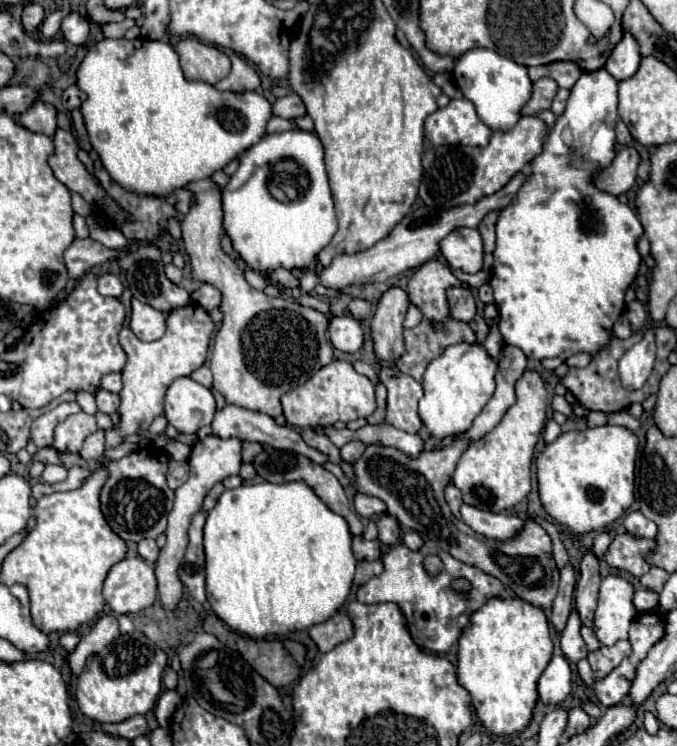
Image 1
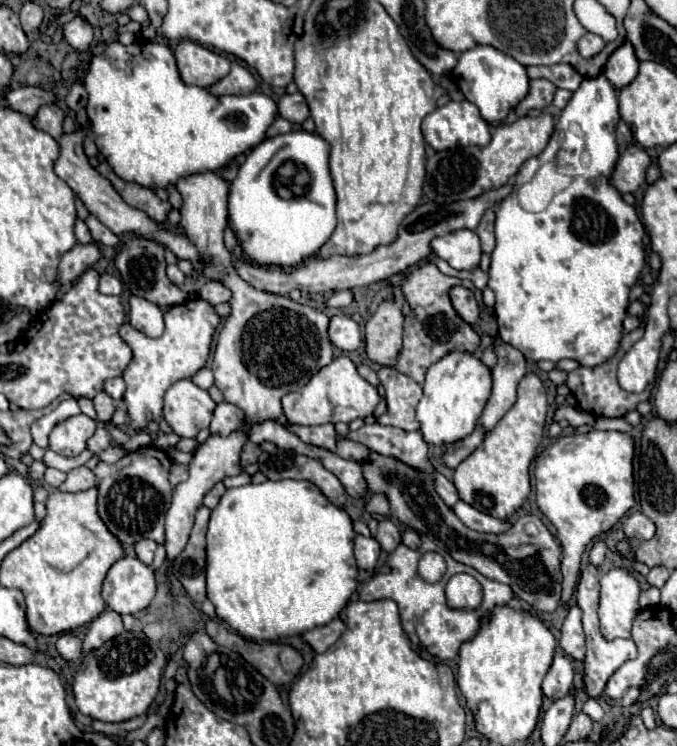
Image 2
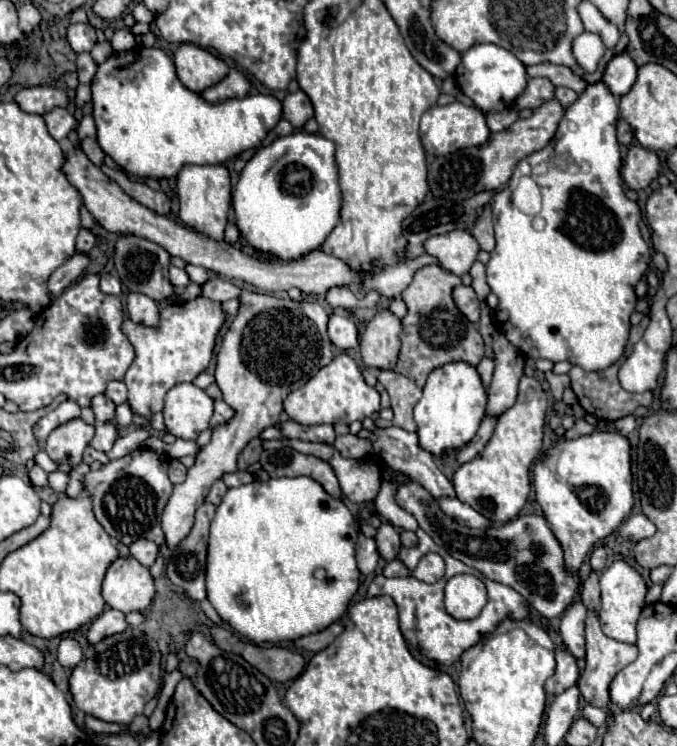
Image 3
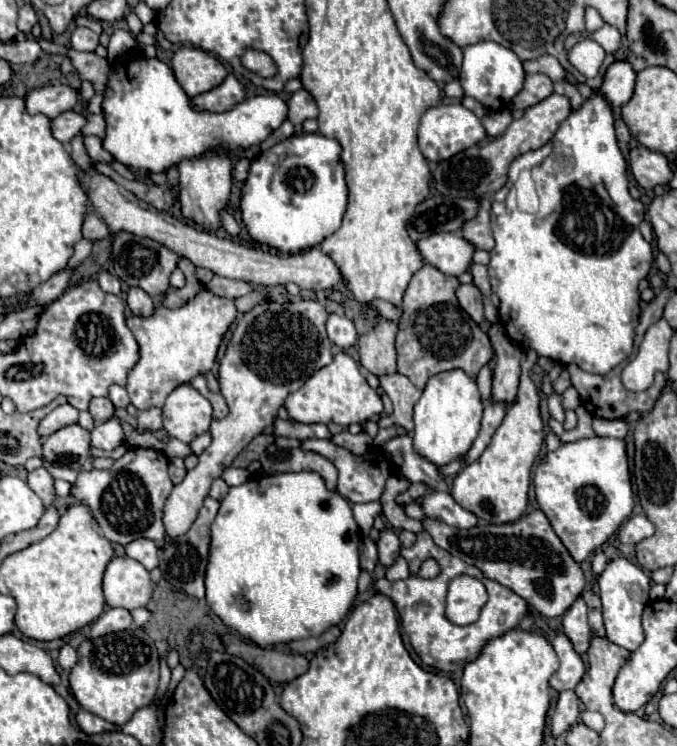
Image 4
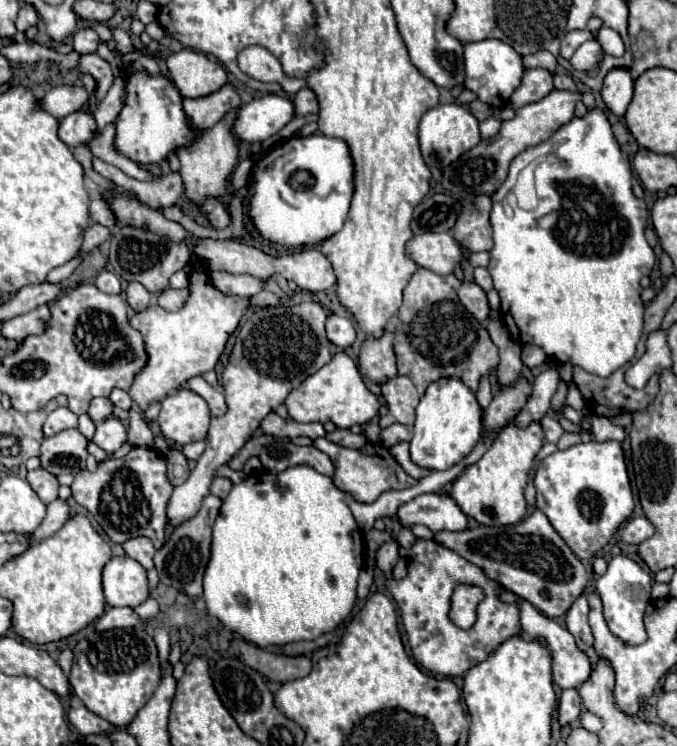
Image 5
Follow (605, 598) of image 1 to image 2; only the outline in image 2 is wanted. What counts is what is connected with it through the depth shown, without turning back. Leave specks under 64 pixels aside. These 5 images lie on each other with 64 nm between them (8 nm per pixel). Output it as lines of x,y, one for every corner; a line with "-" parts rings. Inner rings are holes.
612,568
600,578
600,630
606,640
630,638
630,626
640,612
640,586
622,568

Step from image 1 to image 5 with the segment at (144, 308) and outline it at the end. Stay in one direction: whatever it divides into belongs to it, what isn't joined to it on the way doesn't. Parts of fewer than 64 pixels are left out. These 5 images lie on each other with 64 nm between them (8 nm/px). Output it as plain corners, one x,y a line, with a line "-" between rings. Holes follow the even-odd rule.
130,282
126,288
126,294
128,294
128,304
134,312
142,312
144,308
150,306
150,292
142,284

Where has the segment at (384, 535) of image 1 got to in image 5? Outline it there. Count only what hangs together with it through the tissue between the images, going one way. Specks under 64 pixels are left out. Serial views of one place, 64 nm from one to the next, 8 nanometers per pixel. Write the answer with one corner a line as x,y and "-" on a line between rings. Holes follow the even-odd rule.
396,540
384,542
384,544
378,548
376,560
378,560
378,566
380,566
382,572
388,574
388,572
394,568
394,564
398,562
398,558
400,558
400,554
398,554
398,544
396,544

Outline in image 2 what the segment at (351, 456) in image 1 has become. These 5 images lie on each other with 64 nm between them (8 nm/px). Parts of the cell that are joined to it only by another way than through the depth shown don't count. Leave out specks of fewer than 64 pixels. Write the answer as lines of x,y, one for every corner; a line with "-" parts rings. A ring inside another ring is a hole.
340,440
338,442
338,456
340,458
344,458
344,460
356,460
356,462
360,462
360,460
364,460
366,456
368,456
368,448
366,446
362,446
362,444
358,444
358,442
350,442
350,440

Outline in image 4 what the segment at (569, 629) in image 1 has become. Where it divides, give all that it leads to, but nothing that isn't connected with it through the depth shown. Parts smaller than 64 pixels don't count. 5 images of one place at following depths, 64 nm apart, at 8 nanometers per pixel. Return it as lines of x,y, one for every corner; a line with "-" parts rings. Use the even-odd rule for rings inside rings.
578,598
562,616
562,632
572,640
572,646
576,648
576,652
580,652
580,656
586,654
590,640
590,624
582,598

